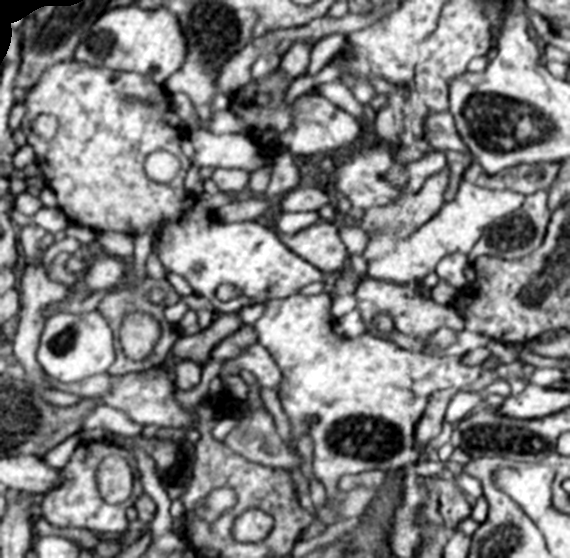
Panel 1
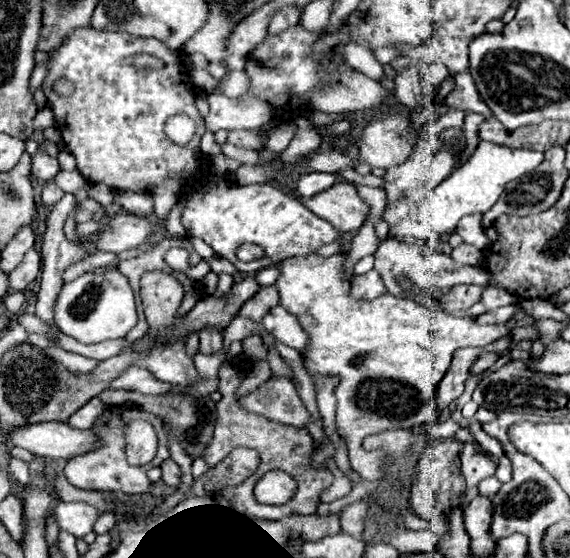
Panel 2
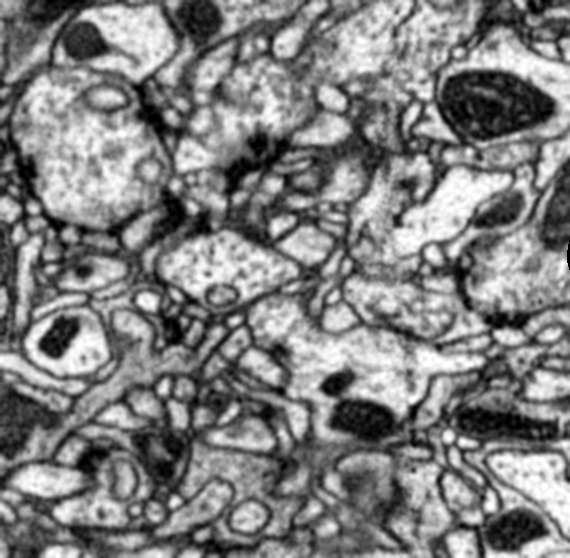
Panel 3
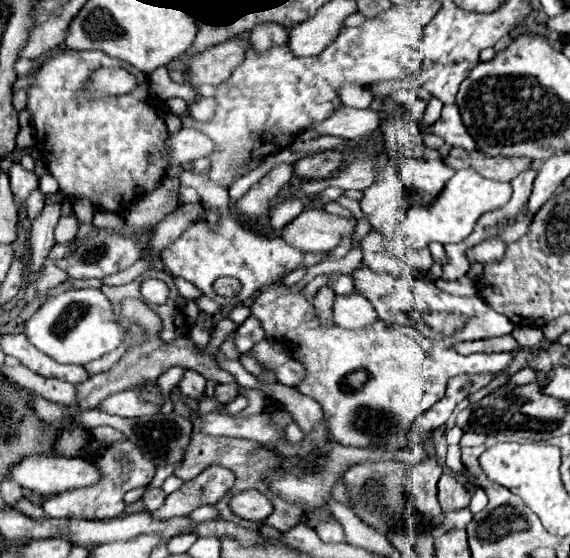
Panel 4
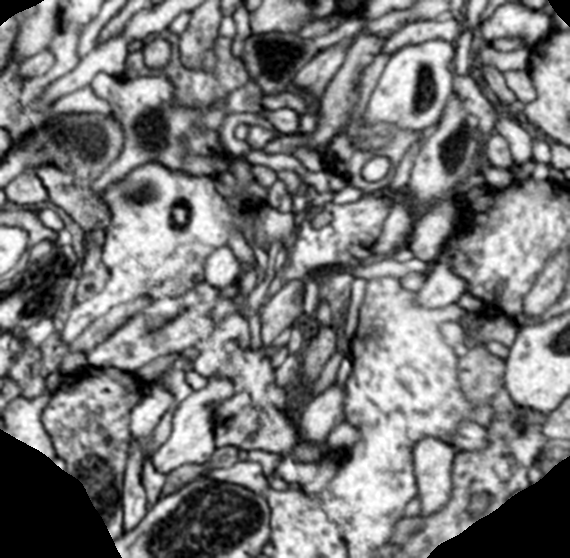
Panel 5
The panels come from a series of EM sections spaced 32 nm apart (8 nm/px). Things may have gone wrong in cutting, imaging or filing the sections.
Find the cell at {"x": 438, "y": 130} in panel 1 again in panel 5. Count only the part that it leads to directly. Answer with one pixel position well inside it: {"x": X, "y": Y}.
{"x": 247, "y": 472}

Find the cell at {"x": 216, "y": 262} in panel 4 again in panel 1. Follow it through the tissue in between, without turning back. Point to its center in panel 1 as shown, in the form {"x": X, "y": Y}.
{"x": 96, "y": 165}

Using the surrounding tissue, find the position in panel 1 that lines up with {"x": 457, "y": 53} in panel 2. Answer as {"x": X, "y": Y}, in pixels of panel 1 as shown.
{"x": 440, "y": 95}

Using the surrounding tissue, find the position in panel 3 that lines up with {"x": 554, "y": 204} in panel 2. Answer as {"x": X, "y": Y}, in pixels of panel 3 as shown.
{"x": 528, "y": 224}

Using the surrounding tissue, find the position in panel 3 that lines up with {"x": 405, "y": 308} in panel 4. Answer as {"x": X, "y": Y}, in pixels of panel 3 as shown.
{"x": 390, "y": 314}

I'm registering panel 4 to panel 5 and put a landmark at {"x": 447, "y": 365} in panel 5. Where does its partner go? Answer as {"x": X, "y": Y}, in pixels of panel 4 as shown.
{"x": 227, "y": 87}

